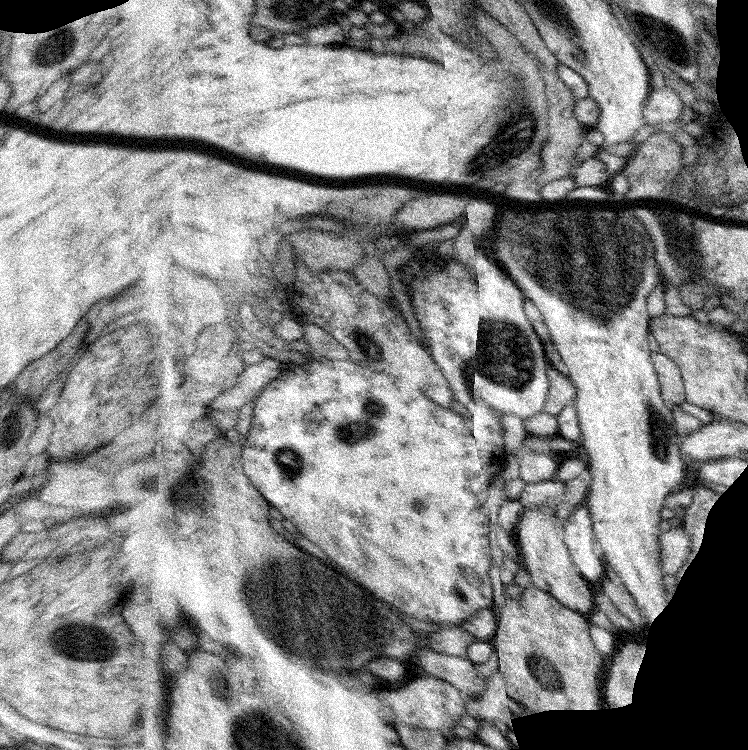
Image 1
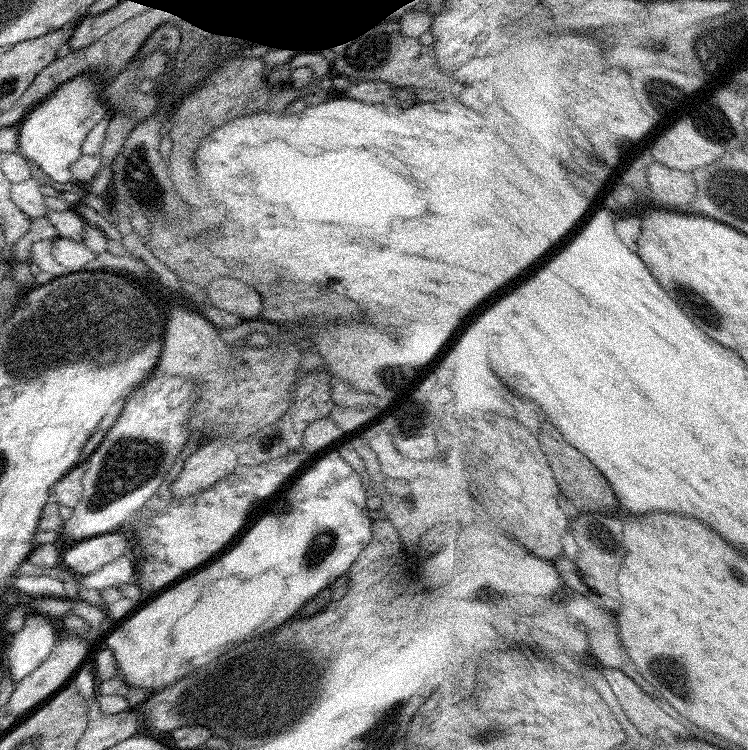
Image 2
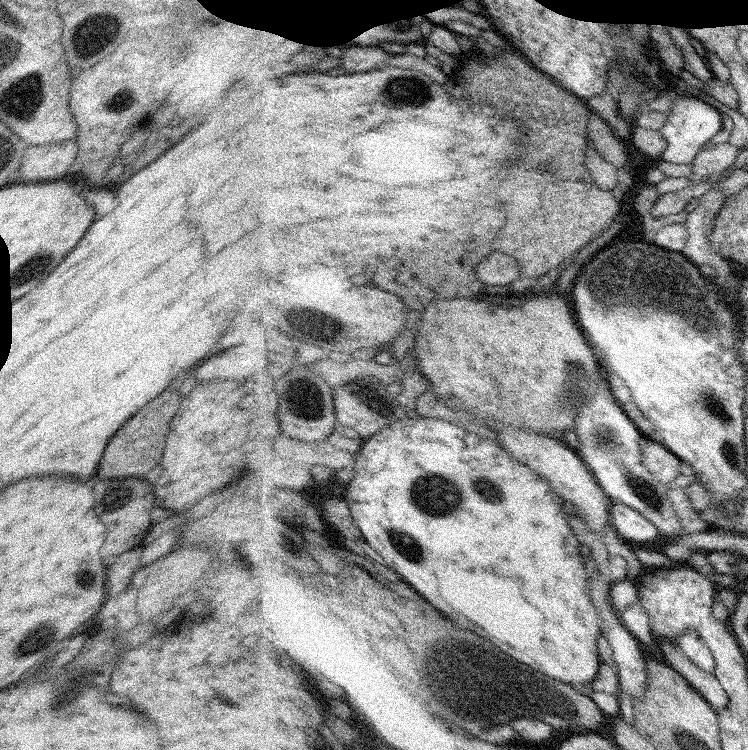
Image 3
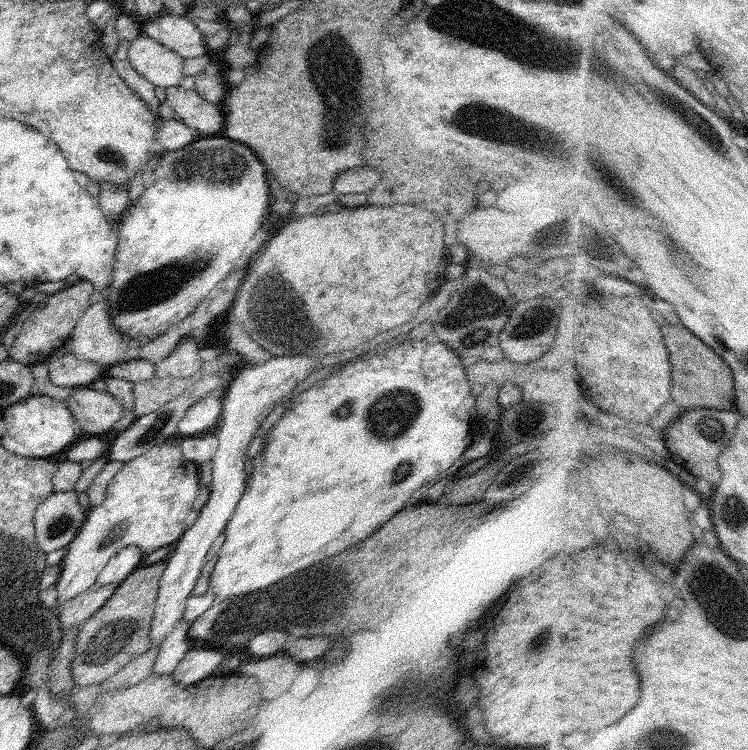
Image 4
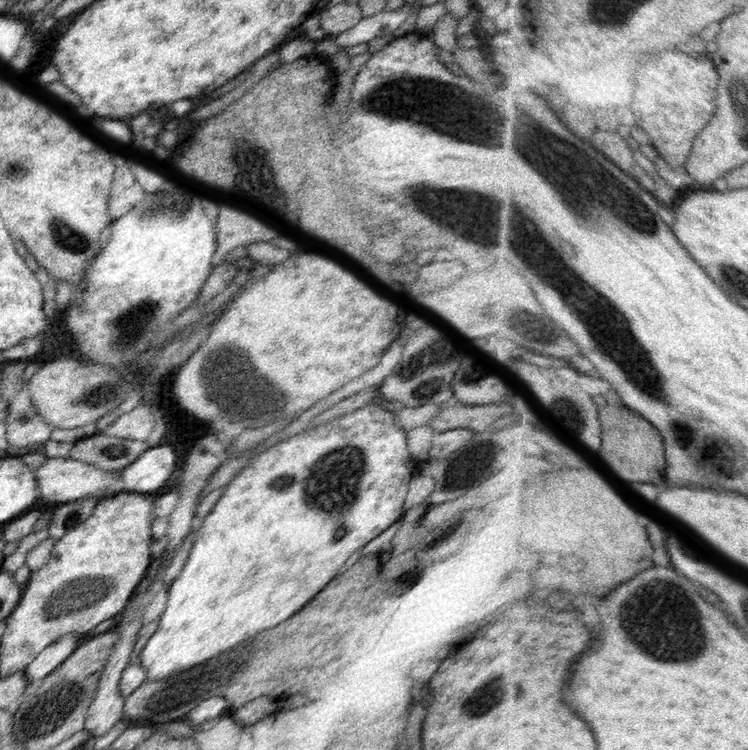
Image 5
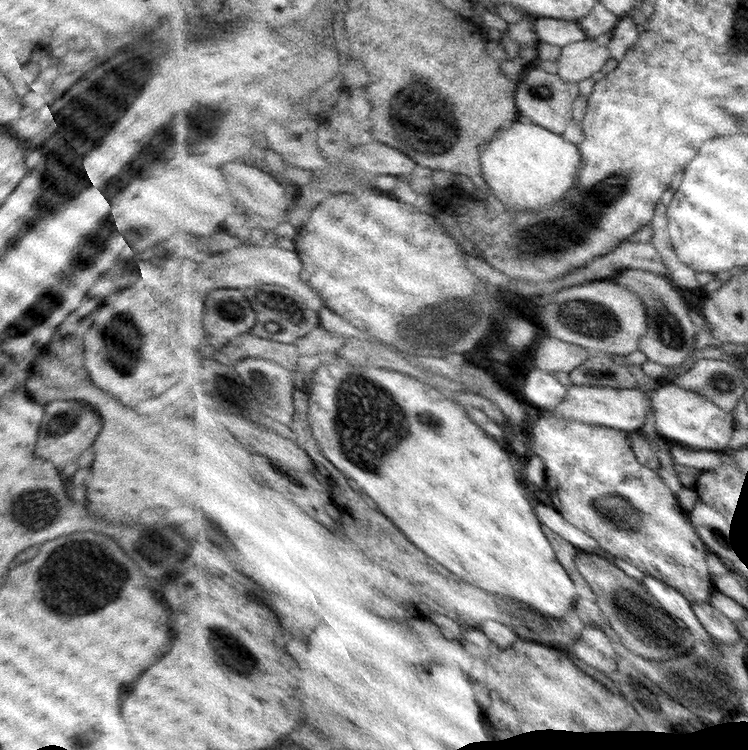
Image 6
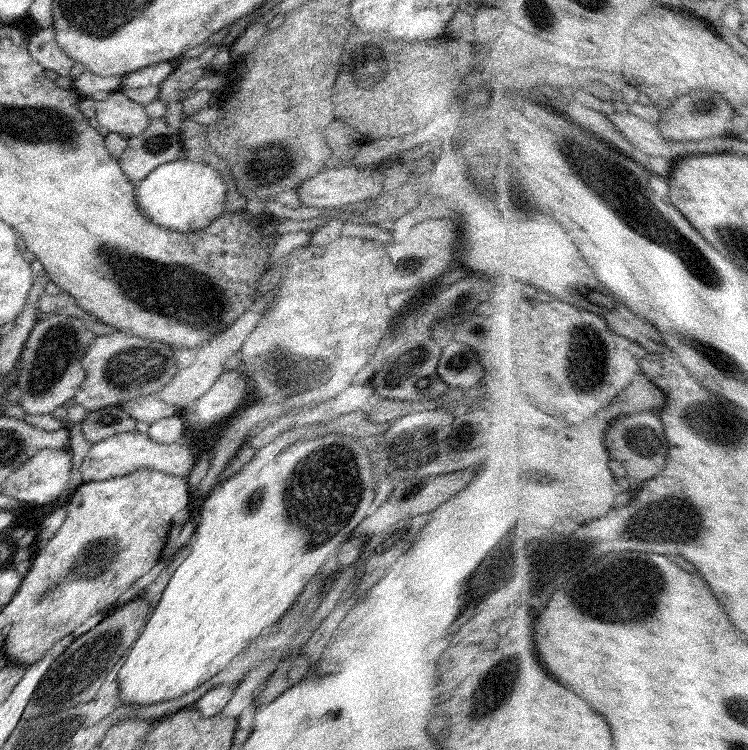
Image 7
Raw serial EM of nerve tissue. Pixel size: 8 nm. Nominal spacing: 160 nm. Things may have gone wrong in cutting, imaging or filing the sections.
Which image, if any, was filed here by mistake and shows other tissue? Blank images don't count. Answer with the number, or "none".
none

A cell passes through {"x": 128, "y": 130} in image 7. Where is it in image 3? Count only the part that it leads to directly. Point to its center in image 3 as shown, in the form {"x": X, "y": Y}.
{"x": 714, "y": 159}

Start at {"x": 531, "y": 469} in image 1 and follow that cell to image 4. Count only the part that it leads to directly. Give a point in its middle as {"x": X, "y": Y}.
{"x": 198, "y": 418}

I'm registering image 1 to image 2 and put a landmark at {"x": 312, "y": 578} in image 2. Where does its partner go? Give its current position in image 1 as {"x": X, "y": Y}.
{"x": 295, "y": 508}

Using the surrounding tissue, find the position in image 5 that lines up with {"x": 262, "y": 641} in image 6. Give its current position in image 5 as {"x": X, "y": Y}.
{"x": 447, "y": 696}

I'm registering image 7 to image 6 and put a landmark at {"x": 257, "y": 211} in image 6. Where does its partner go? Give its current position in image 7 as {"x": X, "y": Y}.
{"x": 430, "y": 262}

